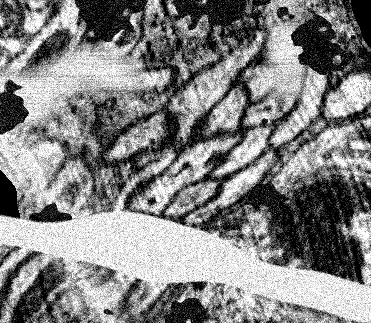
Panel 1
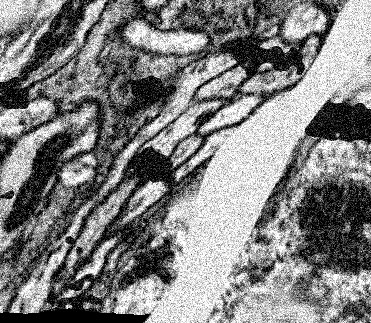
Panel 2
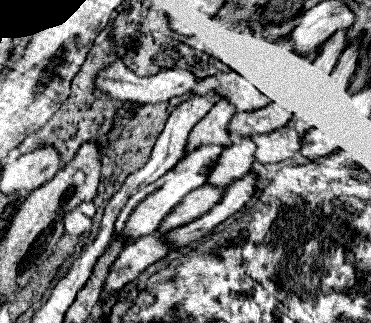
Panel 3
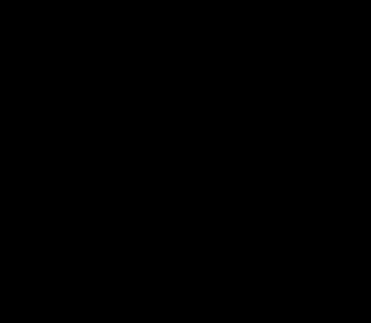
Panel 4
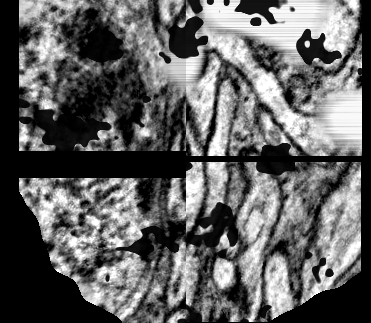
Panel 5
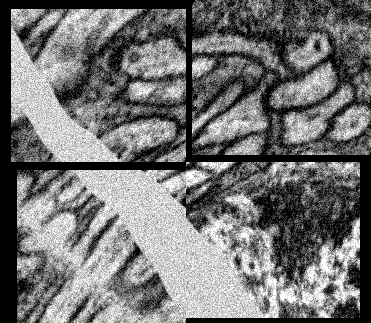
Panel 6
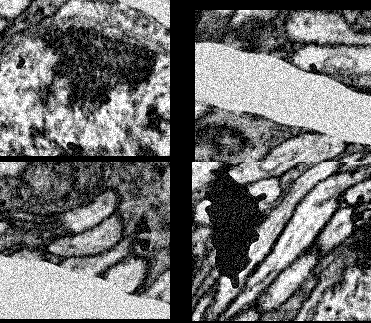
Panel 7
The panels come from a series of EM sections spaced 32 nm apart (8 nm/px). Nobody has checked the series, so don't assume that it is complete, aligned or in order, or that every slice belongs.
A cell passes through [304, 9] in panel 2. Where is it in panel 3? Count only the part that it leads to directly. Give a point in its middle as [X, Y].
[318, 25]

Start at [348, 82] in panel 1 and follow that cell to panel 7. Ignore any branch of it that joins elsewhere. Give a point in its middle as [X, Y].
[125, 279]

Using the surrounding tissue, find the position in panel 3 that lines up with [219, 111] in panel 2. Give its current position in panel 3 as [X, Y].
[227, 153]

